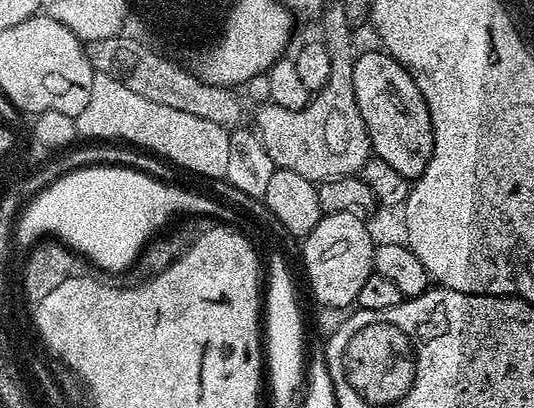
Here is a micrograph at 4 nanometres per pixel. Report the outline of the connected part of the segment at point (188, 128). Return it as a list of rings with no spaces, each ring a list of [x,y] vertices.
[[[94,72],[91,98],[74,120],[78,137],[82,139],[139,146],[205,178],[221,180],[226,174],[230,131],[224,125],[151,102],[107,72]]]

